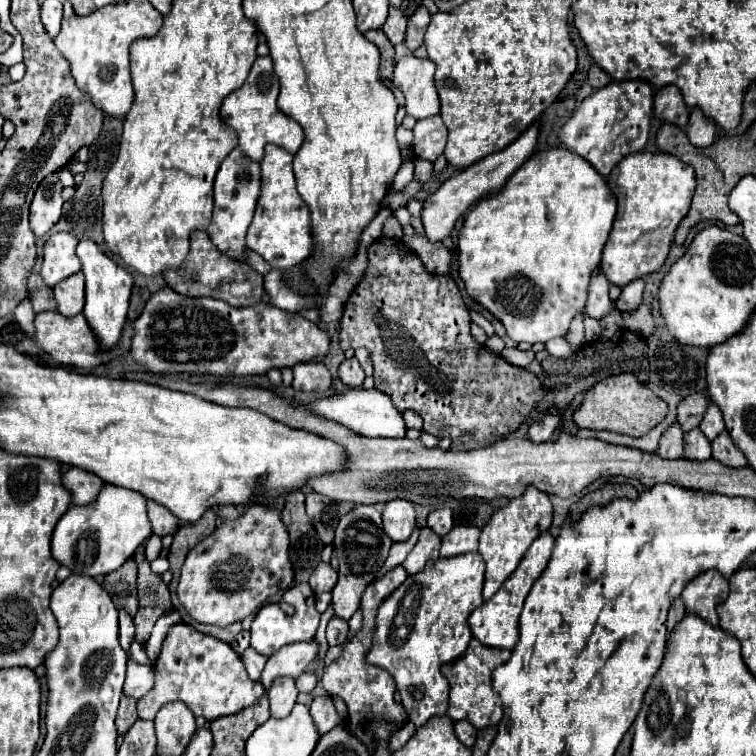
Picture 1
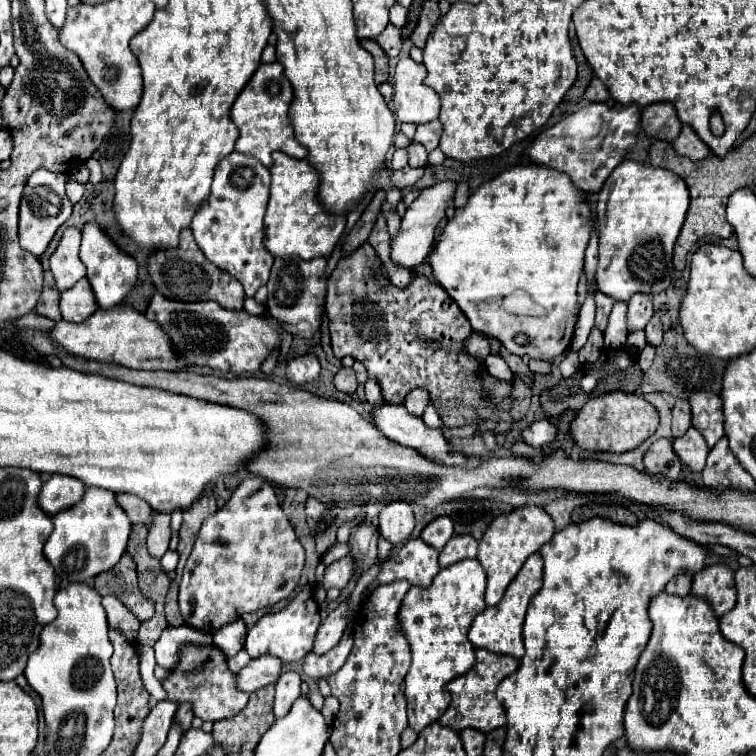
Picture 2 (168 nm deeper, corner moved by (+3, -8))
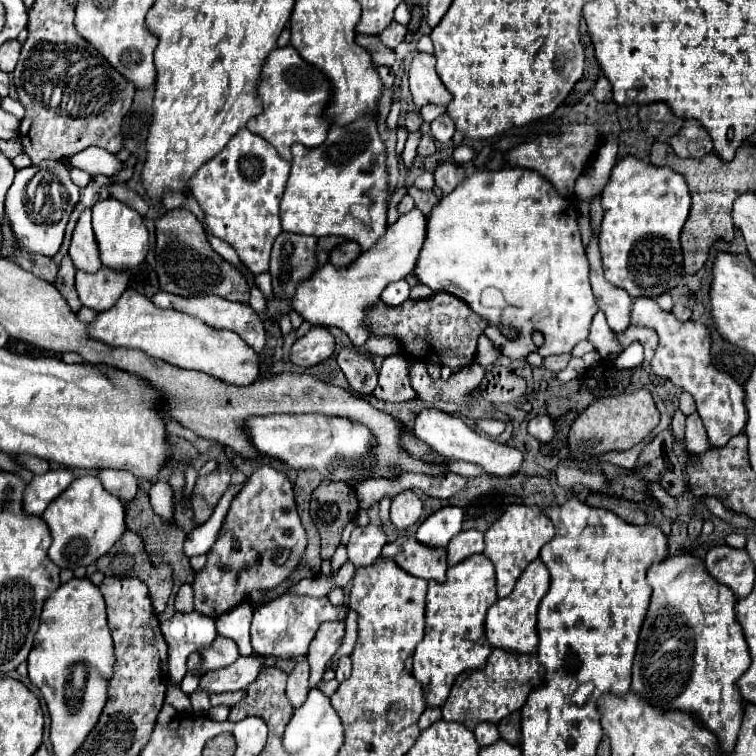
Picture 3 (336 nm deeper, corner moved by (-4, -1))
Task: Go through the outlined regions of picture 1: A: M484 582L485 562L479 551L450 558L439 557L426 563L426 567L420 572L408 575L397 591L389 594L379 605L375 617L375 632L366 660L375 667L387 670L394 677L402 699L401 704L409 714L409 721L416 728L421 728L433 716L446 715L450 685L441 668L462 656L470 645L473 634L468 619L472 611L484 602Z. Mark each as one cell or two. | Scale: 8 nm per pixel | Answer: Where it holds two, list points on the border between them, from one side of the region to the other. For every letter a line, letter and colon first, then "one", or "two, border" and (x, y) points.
A: one

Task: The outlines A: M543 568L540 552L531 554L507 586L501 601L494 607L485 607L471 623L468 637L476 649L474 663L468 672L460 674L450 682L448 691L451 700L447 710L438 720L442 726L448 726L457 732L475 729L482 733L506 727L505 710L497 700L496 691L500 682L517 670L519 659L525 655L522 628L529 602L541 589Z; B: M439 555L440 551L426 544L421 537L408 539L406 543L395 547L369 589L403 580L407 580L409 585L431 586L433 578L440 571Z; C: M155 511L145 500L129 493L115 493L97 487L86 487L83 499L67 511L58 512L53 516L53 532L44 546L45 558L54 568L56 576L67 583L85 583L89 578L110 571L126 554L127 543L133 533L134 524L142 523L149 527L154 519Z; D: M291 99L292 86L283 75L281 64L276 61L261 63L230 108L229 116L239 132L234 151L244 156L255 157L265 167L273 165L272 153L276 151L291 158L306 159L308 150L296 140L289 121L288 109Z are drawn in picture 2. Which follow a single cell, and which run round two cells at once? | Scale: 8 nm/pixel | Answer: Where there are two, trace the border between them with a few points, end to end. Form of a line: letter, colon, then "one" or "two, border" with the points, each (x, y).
A: two, border (476, 649), (479, 647), (489, 649), (494, 653), (511, 655), (518, 659)
B: one
C: two, border (117, 493), (116, 500), (133, 524)
D: one

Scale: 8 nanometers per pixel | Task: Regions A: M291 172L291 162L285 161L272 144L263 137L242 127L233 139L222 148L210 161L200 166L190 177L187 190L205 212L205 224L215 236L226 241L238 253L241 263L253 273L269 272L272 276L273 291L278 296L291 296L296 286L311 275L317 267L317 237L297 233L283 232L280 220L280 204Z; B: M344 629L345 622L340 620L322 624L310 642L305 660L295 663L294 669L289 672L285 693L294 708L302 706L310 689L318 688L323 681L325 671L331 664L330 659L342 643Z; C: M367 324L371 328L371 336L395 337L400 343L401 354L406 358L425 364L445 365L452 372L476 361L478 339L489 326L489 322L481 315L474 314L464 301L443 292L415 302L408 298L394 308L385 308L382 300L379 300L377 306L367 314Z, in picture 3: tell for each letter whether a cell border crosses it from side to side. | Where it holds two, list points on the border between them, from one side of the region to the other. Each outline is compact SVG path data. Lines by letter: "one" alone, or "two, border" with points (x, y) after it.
A: two, border (282, 232), (271, 244), (268, 264), (269, 271)
B: two, border (305, 660), (309, 665), (308, 683), (311, 687)
C: one

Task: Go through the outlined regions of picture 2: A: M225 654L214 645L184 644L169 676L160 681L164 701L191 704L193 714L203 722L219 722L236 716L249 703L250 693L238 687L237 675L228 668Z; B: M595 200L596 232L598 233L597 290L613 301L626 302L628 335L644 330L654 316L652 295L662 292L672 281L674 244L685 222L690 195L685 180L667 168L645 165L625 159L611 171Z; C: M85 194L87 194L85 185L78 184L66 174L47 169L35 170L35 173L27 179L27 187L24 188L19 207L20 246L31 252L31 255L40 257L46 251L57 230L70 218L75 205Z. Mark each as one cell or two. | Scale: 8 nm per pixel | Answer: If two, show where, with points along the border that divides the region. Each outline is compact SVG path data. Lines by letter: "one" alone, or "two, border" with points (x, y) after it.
A: one
B: two, border (651, 295), (646, 292), (637, 292), (627, 302)
C: two, border (70, 179), (66, 184), (65, 193), (74, 206)

